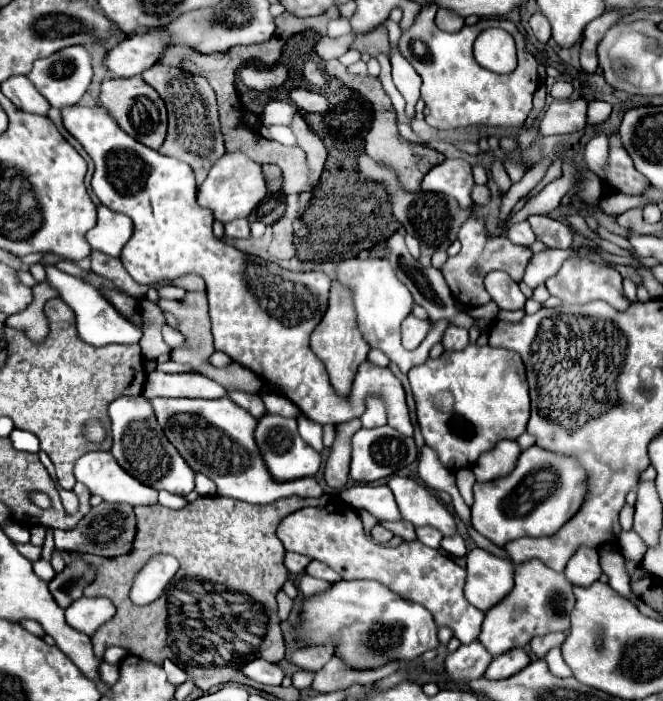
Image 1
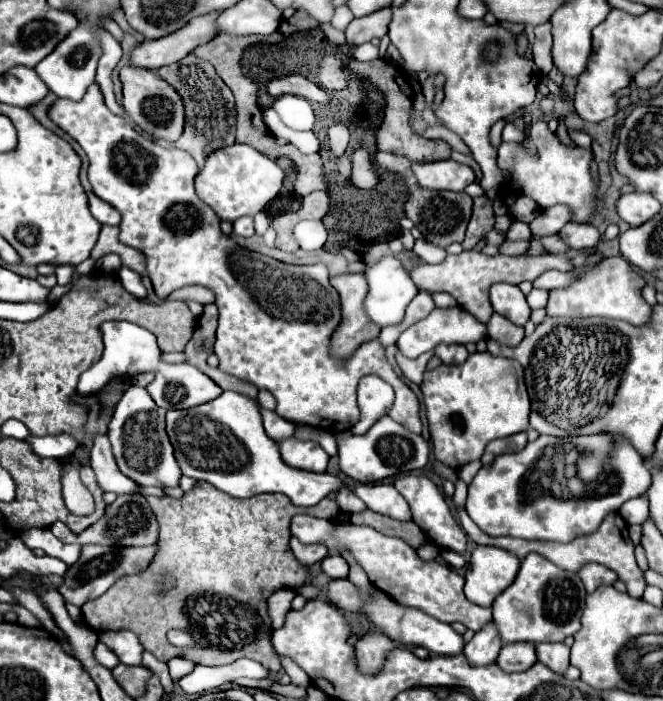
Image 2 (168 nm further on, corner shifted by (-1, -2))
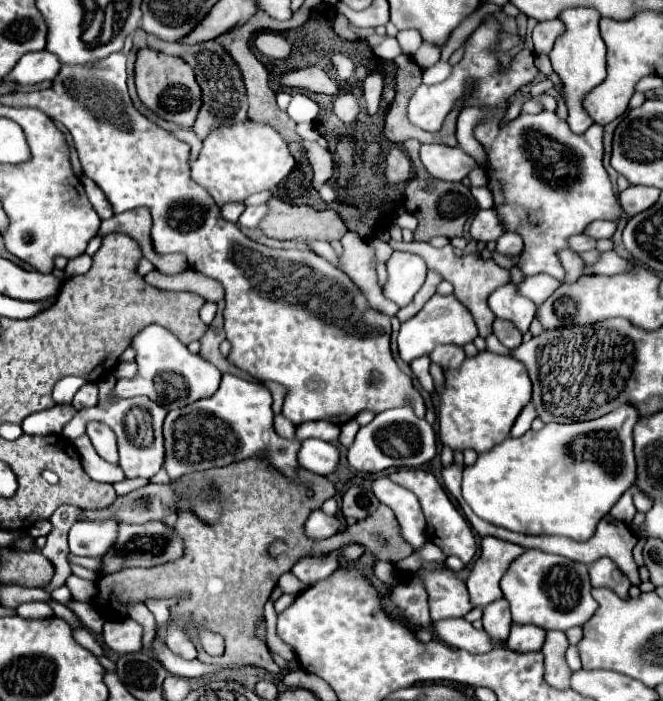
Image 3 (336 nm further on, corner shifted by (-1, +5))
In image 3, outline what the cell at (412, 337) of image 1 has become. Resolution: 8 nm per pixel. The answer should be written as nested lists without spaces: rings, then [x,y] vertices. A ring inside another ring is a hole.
[[[434,294],[414,318],[410,318],[408,322],[404,322],[400,326],[398,352],[400,352],[400,358],[404,362],[410,362],[418,356],[430,354],[438,344],[464,346],[464,344],[472,342],[476,336],[478,336],[478,328],[476,328],[476,322],[474,322],[472,314],[468,312],[468,308],[464,304],[460,304],[452,294],[450,296]]]

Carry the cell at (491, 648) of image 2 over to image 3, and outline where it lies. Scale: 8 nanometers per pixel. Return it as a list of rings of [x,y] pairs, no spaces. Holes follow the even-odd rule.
[[[496,600],[484,608],[482,616],[484,630],[494,642],[506,642],[508,638],[508,626],[512,626],[510,614],[508,614],[508,602]]]

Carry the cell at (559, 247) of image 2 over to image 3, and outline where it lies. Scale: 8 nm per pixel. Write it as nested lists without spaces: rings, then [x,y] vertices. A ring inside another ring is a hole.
[[[578,234],[578,236],[568,238],[568,248],[570,248],[570,250],[574,250],[574,252],[594,250],[594,244],[596,244],[596,240],[594,240],[594,238],[588,238],[586,234]]]

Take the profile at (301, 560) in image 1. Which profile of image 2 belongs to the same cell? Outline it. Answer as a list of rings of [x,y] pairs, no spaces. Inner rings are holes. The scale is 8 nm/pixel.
[[[296,537],[290,539],[290,547],[292,547],[296,559],[304,565],[314,565],[328,555],[328,549],[324,549],[324,545],[304,545]]]

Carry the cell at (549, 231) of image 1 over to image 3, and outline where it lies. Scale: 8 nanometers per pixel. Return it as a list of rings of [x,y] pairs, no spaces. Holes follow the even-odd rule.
[[[592,222],[592,224],[586,226],[584,234],[598,240],[598,238],[610,238],[614,234],[614,230],[616,230],[614,222]]]

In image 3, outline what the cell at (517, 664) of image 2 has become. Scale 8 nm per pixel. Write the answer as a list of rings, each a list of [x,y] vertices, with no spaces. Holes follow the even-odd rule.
[[[512,626],[506,646],[514,652],[536,652],[542,648],[546,632],[538,626]]]

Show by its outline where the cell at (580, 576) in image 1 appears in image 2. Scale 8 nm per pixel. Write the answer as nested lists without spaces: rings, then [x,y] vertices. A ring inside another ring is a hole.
[[[588,563],[578,571],[578,577],[582,579],[588,593],[596,591],[600,585],[614,585],[618,579],[616,573],[612,573],[608,567],[602,567],[600,563]]]

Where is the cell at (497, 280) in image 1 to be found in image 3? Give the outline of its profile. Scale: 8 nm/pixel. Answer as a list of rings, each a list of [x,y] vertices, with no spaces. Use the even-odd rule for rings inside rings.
[[[512,282],[496,288],[490,294],[488,304],[490,304],[492,312],[498,318],[510,320],[512,324],[516,324],[516,328],[520,332],[526,332],[530,328],[530,322],[532,322],[532,318],[536,314],[534,302],[528,300],[528,298],[524,298],[524,296],[520,296],[516,284],[512,284]]]

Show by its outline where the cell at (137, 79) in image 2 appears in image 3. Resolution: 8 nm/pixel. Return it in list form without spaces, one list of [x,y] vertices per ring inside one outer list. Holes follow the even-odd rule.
[[[150,48],[138,50],[134,64],[134,82],[140,102],[150,112],[154,112],[158,118],[166,122],[174,122],[184,128],[192,126],[196,118],[196,110],[200,110],[200,88],[196,84],[192,68],[186,66],[180,58],[160,54]]]

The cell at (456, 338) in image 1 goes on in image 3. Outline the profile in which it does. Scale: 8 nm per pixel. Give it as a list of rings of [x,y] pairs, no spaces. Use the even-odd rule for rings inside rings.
[[[440,344],[430,354],[430,360],[440,364],[444,370],[446,368],[458,368],[464,358],[466,358],[464,350],[460,346],[454,346],[454,344]]]

